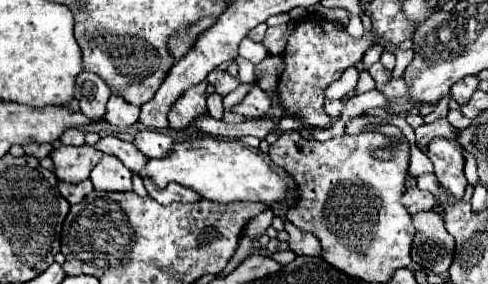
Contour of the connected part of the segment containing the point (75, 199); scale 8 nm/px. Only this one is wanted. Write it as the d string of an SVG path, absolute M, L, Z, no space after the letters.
M86 179L80 185L68 185L68 183L60 183L60 193L68 199L70 205L80 203L88 193L92 191L92 183Z

